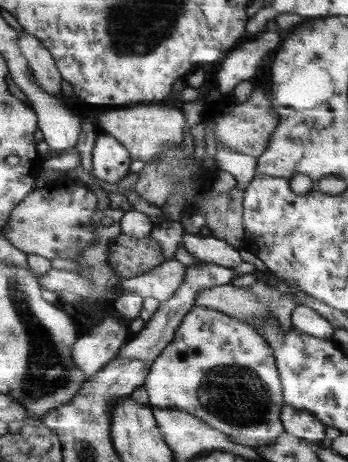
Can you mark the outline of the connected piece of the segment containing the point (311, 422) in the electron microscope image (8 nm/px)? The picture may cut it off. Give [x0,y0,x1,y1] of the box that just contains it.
[281,404,326,442]

